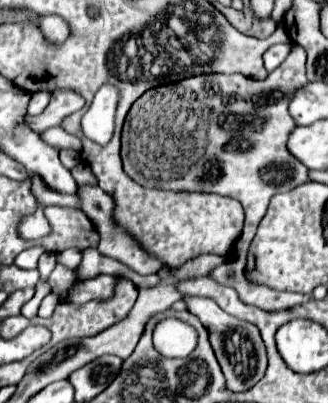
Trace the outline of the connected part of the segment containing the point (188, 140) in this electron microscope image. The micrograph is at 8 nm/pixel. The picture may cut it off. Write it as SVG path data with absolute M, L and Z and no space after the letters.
M292 45L288 59L276 67L264 81L254 81L244 75L194 75L190 79L180 79L178 83L164 83L148 89L130 107L124 129L122 129L122 163L128 177L138 185L164 191L208 191L224 197L232 197L244 207L244 227L242 235L236 239L230 253L230 261L240 269L246 265L246 253L256 227L266 215L268 201L276 193L290 191L300 183L308 181L308 169L288 153L286 139L294 129L294 121L288 115L290 95L306 85L306 53L302 47Z

